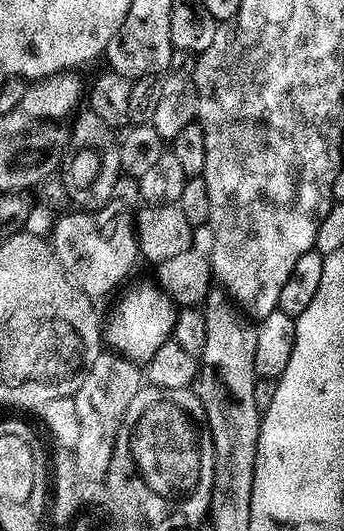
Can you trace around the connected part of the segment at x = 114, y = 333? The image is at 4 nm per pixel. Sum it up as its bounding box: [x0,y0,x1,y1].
[102,282,178,365]

